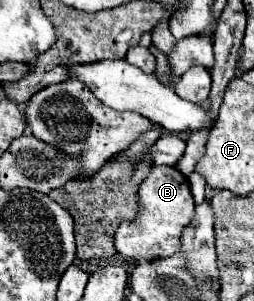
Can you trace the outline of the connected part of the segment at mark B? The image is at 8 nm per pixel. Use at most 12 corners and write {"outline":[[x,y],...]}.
{"outline":[[153,166],[139,214],[115,232],[125,258],[169,258],[195,216],[187,178]]}

